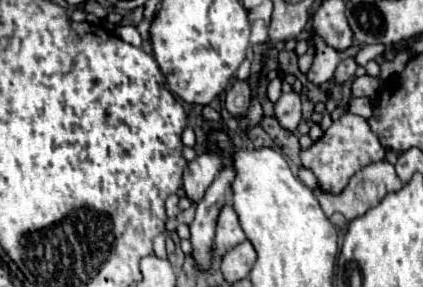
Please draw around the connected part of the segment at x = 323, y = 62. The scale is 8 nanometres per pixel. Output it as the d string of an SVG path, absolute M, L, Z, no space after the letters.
M311 35L309 43L315 47L315 57L313 57L313 65L311 65L309 73L307 73L307 79L311 83L315 83L315 85L321 85L321 83L329 81L333 77L333 73L335 73L335 67L343 59L355 57L359 53L359 49L361 49L359 45L351 45L347 49L343 49L343 51L337 51L331 45L327 45L325 39L321 39L319 35Z

